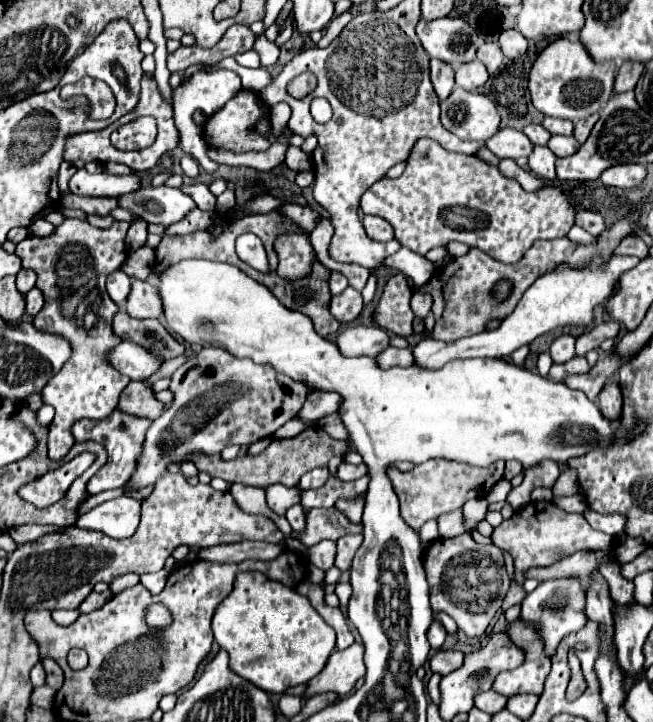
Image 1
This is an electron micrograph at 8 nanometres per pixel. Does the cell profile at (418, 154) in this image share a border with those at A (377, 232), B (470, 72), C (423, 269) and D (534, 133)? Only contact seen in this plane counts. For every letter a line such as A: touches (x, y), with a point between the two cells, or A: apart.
A: touches (384, 220)
B: apart
C: touches (412, 250)
D: apart

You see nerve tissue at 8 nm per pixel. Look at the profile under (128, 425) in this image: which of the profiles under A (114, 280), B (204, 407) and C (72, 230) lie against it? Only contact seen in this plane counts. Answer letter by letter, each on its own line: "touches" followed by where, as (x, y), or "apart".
A: apart
B: touches (141, 453)
C: touches (89, 418)

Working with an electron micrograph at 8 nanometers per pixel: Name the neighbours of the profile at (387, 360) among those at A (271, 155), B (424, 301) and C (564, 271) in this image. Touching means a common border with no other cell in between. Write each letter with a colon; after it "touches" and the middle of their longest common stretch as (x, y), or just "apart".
A: apart
B: apart
C: touches (412, 357)

